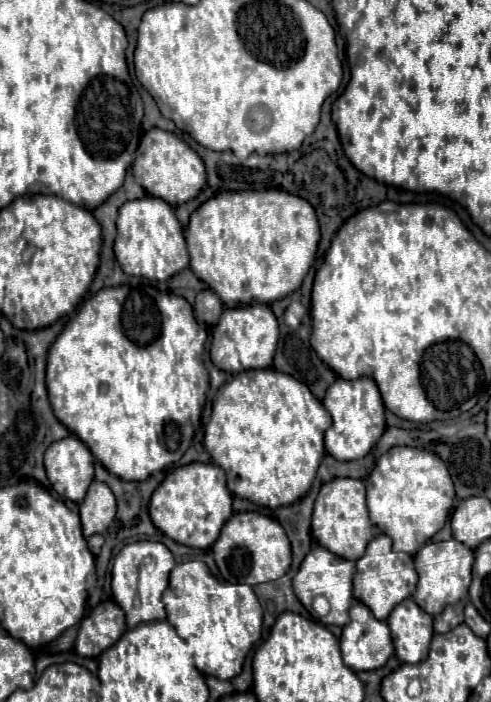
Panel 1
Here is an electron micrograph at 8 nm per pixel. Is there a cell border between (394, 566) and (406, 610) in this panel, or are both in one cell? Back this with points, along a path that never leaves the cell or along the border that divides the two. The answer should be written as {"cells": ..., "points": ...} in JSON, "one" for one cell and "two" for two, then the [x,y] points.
{"cells":"two","points":[[387,620],[397,603],[401,603],[407,597],[412,596]]}

